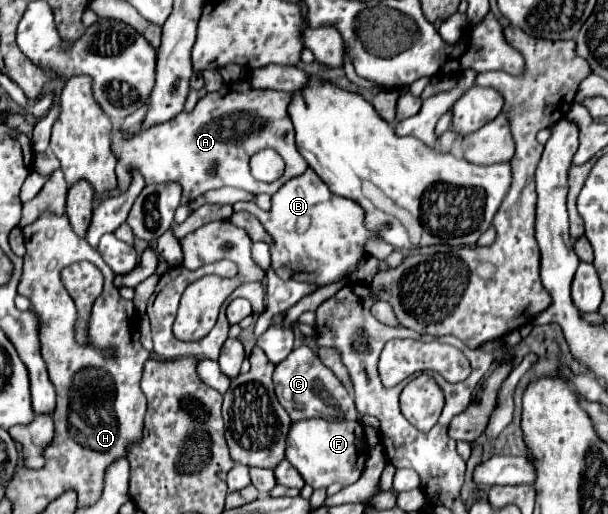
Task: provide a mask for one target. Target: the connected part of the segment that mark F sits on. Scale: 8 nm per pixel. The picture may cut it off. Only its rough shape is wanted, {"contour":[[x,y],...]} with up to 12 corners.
{"contour":[[292,422],[286,460],[308,486],[354,484],[362,422]]}

